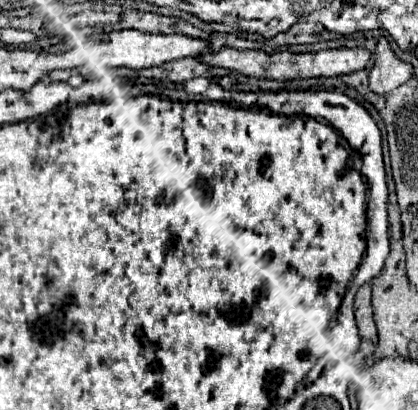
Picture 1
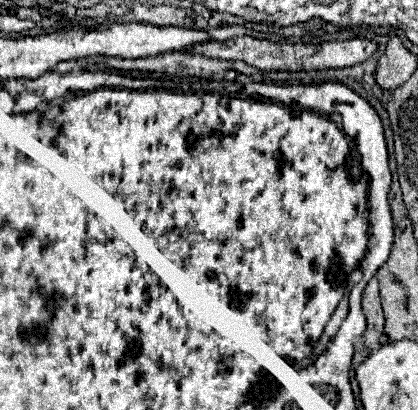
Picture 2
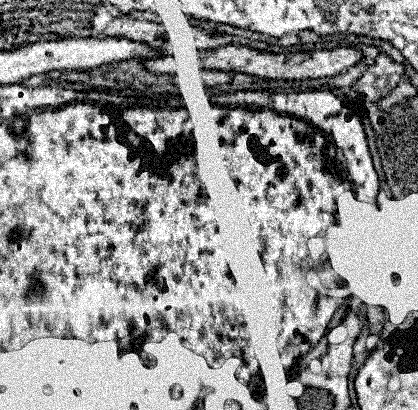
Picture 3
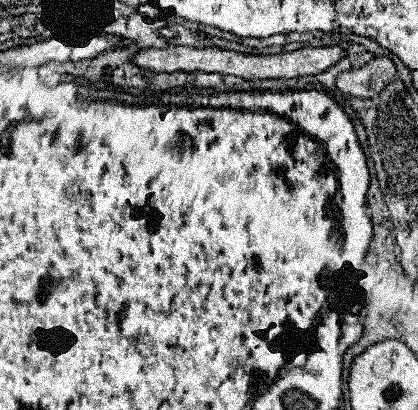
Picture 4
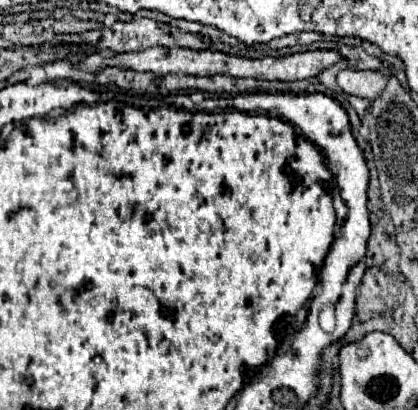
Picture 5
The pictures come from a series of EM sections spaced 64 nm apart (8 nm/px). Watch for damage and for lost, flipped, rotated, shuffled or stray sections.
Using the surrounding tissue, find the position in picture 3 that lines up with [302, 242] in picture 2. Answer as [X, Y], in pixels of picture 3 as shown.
[301, 248]

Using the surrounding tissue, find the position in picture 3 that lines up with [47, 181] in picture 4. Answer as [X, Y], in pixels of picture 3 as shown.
[24, 181]

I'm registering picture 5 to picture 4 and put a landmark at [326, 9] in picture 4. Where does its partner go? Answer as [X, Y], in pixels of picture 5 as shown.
[332, 12]

